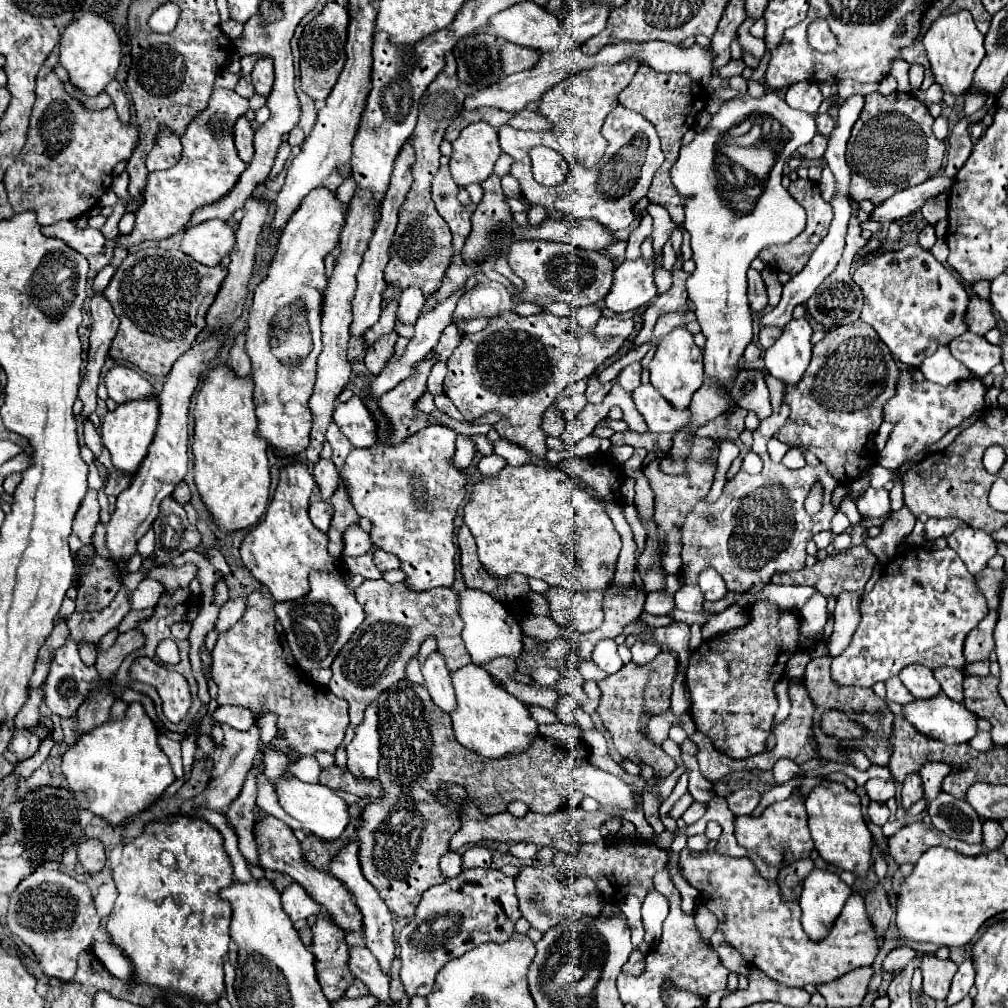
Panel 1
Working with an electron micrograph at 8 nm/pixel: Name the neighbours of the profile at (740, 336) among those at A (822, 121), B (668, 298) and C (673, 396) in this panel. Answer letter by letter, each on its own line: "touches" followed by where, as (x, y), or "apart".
A: touches (816, 124)
B: touches (686, 288)
C: touches (702, 366)

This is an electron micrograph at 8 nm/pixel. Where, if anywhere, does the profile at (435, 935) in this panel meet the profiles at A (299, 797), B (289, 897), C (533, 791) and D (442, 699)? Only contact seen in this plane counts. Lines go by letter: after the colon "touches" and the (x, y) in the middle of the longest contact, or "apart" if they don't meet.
A: apart
B: apart
C: touches (422, 896)
D: apart

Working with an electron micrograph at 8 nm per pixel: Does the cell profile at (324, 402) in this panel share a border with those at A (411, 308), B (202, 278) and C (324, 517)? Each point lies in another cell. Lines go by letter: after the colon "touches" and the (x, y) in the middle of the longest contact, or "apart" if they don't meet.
A: apart
B: apart
C: apart

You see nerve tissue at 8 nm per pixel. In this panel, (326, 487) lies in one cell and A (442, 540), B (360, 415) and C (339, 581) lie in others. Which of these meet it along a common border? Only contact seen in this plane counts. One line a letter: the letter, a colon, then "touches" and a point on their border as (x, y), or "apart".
A: touches (339, 476)
B: apart
C: apart

